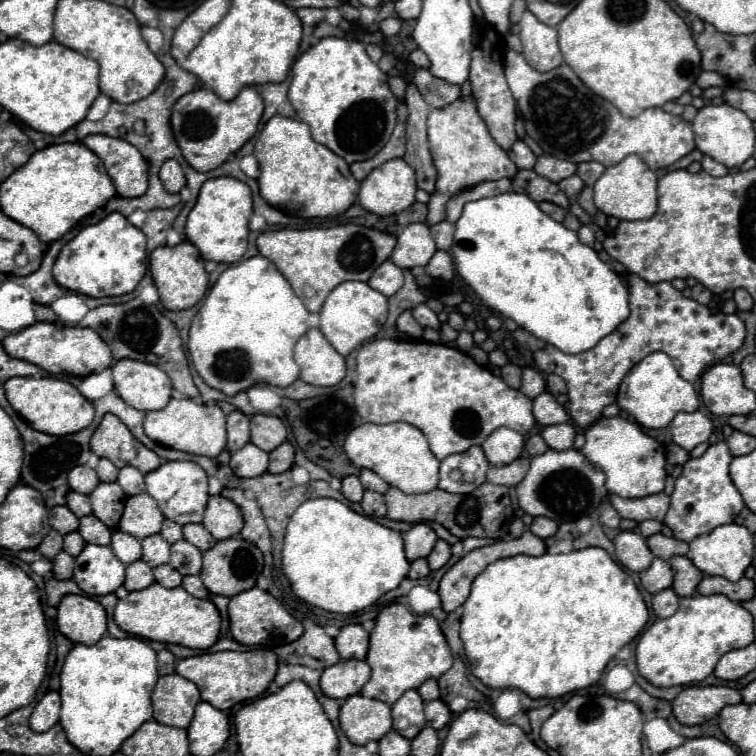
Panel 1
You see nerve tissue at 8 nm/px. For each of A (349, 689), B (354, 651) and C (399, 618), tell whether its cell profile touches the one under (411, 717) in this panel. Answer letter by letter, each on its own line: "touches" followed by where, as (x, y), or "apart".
A: apart
B: apart
C: touches (403, 693)

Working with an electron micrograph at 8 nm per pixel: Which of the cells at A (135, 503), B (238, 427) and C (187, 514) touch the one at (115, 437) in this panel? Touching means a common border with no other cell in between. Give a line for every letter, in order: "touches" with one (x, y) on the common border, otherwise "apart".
A: apart
B: apart
C: touches (154, 468)

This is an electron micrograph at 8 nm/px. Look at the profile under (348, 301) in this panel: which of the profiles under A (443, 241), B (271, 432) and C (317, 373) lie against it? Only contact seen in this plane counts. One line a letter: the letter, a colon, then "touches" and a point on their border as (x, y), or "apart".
A: apart
B: apart
C: touches (330, 344)

